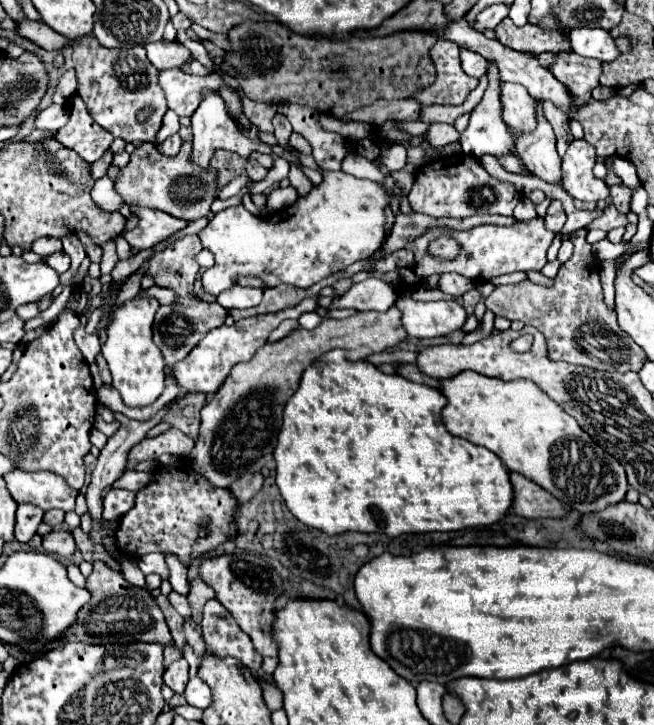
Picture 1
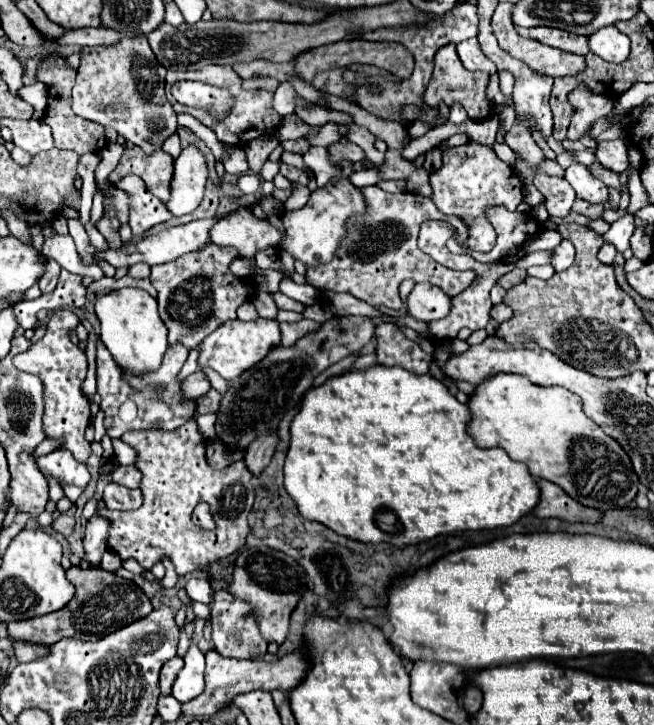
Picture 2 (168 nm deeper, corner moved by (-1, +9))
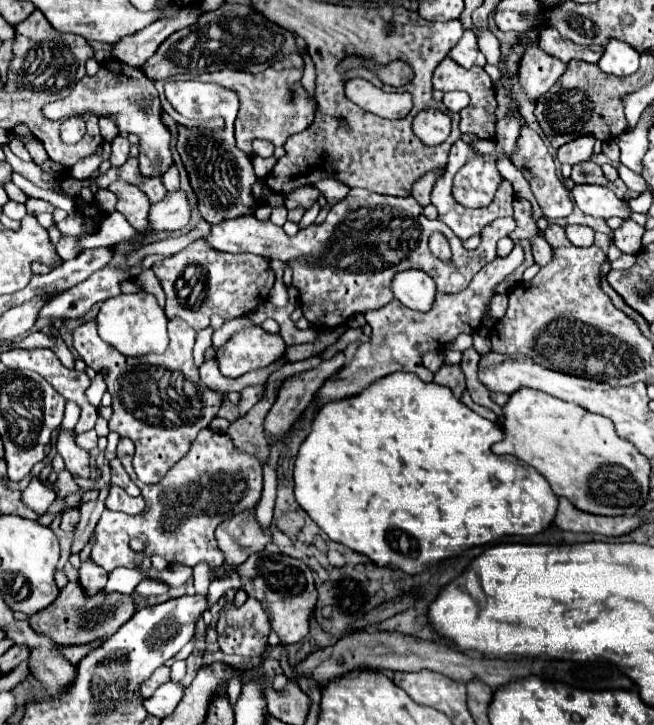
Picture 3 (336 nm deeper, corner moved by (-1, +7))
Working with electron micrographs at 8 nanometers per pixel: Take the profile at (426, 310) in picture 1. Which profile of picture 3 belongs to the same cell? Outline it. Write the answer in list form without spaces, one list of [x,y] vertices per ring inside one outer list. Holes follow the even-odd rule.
[[[405,269],[391,281],[391,291],[405,307],[429,311],[435,301],[435,281],[421,269]]]

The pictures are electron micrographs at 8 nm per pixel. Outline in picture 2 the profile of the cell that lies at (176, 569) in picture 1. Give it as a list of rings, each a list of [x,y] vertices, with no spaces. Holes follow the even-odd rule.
[[[189,579],[185,591],[193,601],[201,601],[205,605],[211,603],[211,585],[207,579]]]

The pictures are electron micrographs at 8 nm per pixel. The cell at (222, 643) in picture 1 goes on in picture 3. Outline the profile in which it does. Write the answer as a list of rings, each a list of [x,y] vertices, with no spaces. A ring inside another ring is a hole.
[[[249,597],[245,605],[227,605],[217,623],[219,647],[229,655],[259,657],[271,631],[269,617],[257,599]]]

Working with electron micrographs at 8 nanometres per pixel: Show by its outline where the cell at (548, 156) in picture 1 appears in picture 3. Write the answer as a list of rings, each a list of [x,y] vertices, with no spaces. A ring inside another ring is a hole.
[[[527,47],[519,67],[519,83],[523,85],[527,97],[537,101],[543,93],[551,89],[551,85],[563,75],[565,63],[551,57],[539,47]]]

